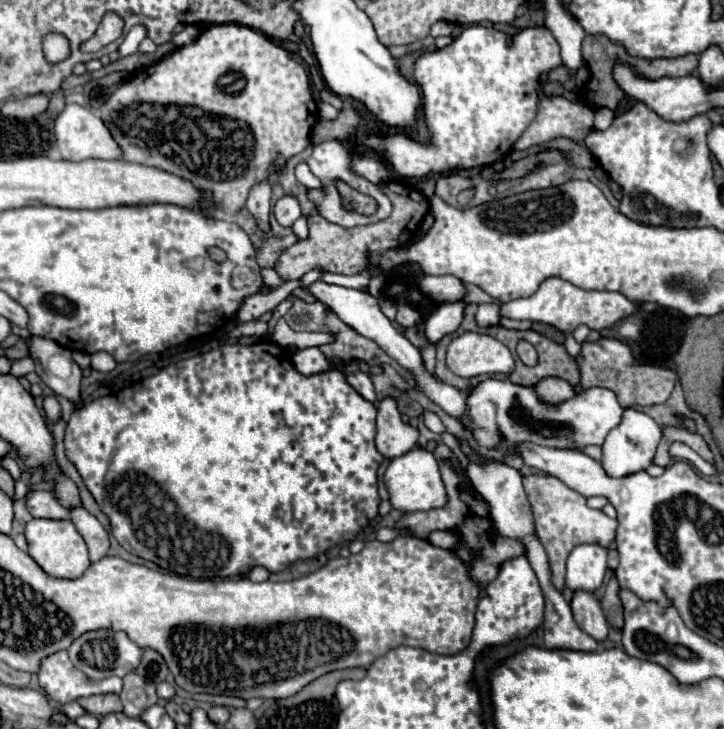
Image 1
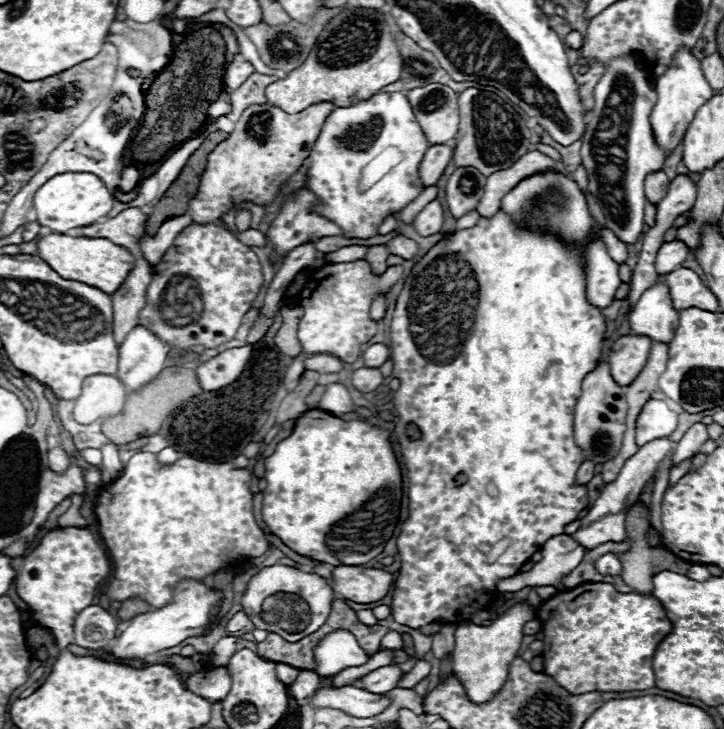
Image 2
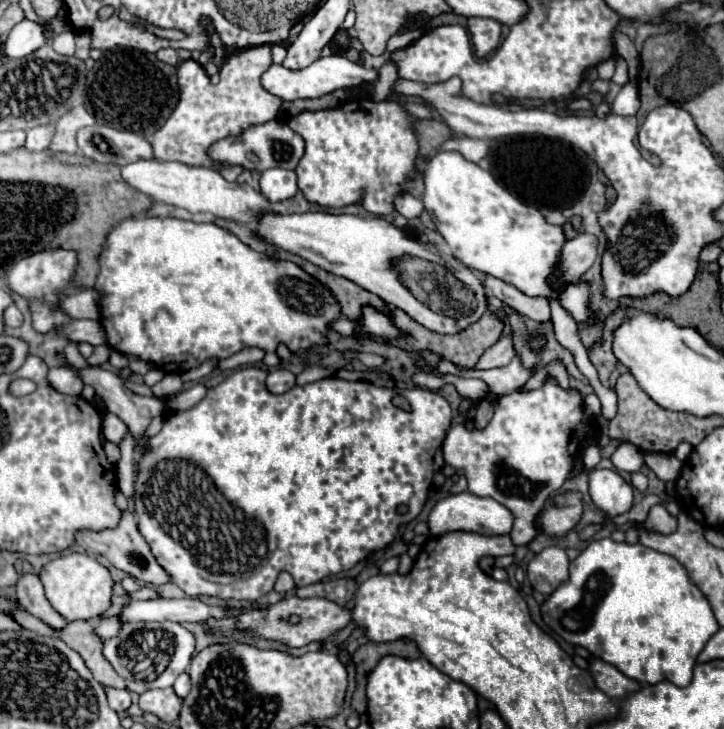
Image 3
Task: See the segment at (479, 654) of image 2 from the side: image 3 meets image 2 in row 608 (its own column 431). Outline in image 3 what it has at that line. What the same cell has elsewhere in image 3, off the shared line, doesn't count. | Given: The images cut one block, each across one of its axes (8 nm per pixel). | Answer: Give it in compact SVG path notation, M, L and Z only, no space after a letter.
M460 492L440 498L430 510L428 524L432 536L446 534L448 530L476 530L480 534L496 534L496 530L512 530L512 514L508 514L508 510L504 510L504 506L500 506L498 502L492 502L492 498L480 498L470 492Z

